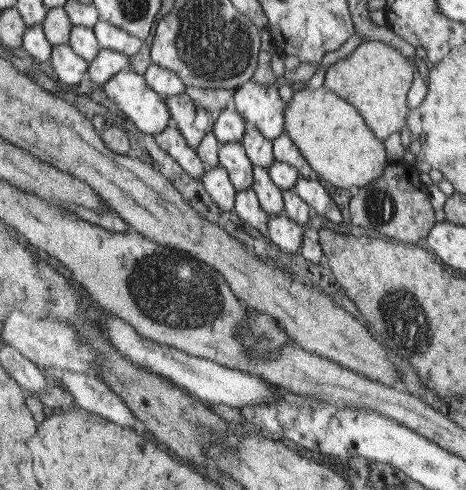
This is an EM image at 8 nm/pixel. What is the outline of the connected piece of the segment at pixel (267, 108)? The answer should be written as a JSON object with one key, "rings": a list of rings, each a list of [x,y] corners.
{"rings":[[[248,80],[234,91],[232,91],[234,108],[242,117],[249,121],[261,134],[269,140],[275,140],[279,135],[283,135],[286,128],[286,105],[287,101],[280,95],[279,84],[261,85],[254,80]]]}

